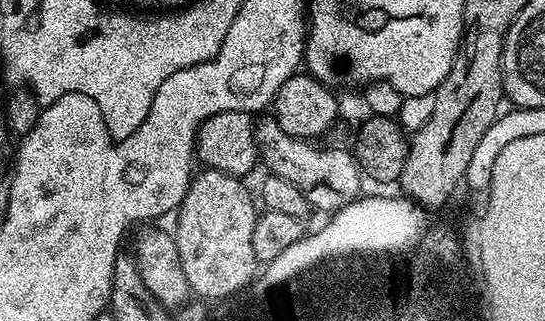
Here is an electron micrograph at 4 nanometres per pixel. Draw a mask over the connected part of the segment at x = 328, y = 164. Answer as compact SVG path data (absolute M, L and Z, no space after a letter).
M264 114L257 119L254 124L256 133L256 151L262 164L268 167L267 171L271 175L278 178L286 178L286 182L294 182L294 186L298 186L298 190L302 190L302 194L306 194L309 205L313 209L316 208L325 214L333 214L340 208L346 207L353 200L361 195L360 180L362 181L362 173L357 167L357 163L351 151L343 152L340 148L315 148L315 143L309 142L307 139L291 136L280 129L280 124L276 121L275 115Z

